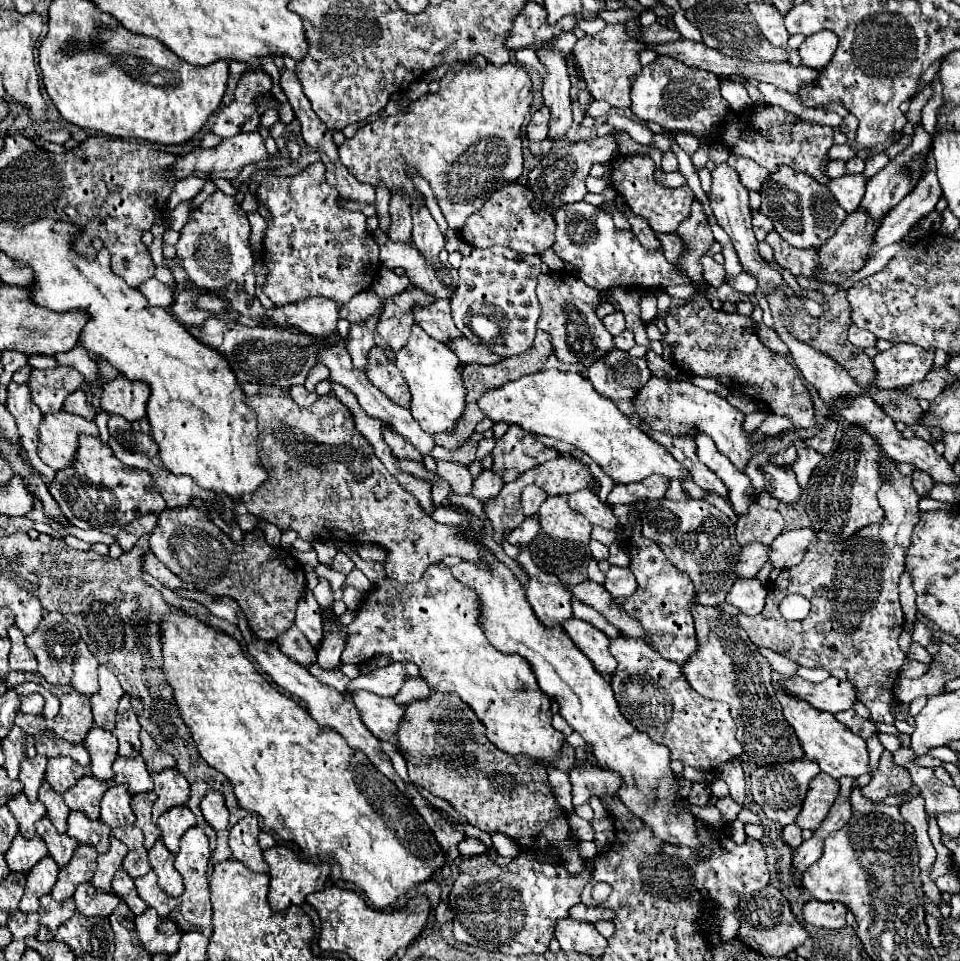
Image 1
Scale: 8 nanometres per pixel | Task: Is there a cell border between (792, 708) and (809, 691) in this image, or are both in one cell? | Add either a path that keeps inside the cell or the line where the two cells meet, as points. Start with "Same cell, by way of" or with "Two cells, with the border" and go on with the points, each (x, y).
Two cells, with the border (786, 678), (782, 681), (781, 685), (788, 695), (803, 699), (817, 710), (829, 711), (836, 715)

